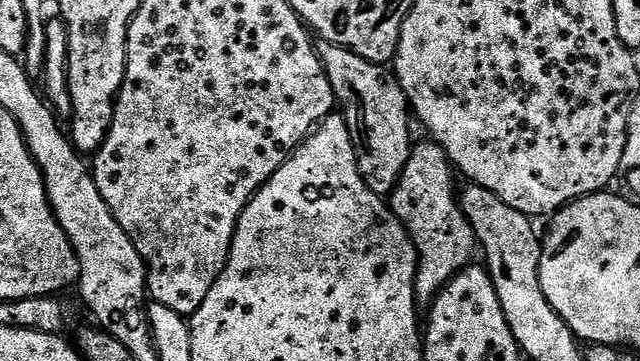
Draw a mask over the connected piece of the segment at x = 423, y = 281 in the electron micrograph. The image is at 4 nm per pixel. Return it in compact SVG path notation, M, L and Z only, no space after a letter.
M415 143L410 150L410 160L388 200L395 218L406 227L406 233L418 251L414 295L422 306L429 305L438 291L473 261L470 259L474 250L476 252L473 229L459 211L454 176L455 169L439 144Z

